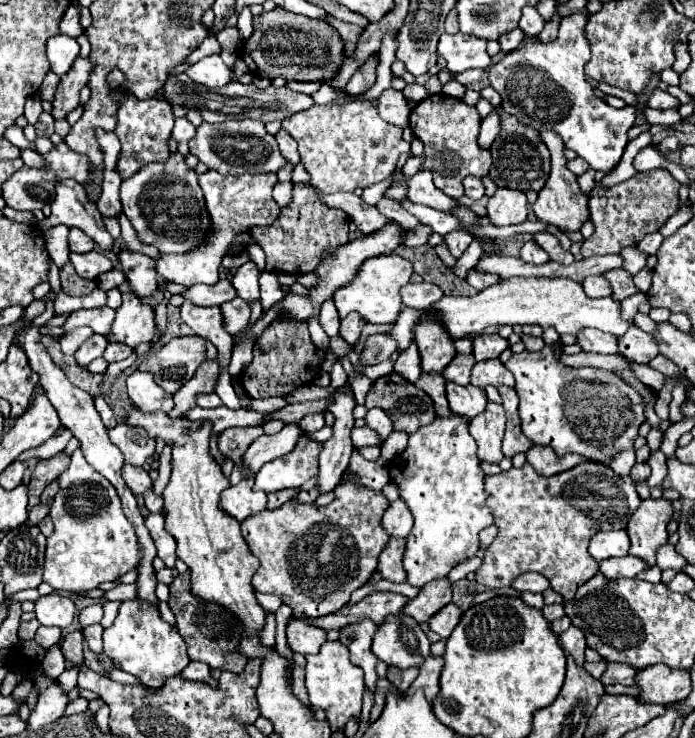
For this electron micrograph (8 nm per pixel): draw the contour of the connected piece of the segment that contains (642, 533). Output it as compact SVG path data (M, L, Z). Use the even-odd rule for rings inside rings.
M658 498L658 500L644 500L636 514L632 514L626 532L632 540L630 554L642 558L648 566L656 564L656 550L664 542L668 542L666 524L674 514L672 502Z

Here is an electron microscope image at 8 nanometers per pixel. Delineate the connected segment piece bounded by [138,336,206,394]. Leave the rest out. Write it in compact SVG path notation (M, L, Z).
M182 336L170 340L152 356L140 362L140 370L154 374L156 382L174 394L184 382L192 378L198 366L206 360L206 340L200 336Z

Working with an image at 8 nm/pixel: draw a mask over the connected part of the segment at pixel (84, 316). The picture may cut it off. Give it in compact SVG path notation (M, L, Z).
M108 306L102 308L92 308L92 310L76 310L68 316L64 330L72 330L78 326L90 326L98 334L109 332L115 317L115 310Z

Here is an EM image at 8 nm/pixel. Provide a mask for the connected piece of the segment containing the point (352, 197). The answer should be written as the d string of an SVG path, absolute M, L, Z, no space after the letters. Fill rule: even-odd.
M318 192L318 196L330 208L344 210L356 222L356 226L358 226L358 230L362 230L362 234L374 234L376 230L380 230L380 226L388 226L390 218L380 214L376 206L366 204L356 194L344 194L344 192L322 194L322 192Z

